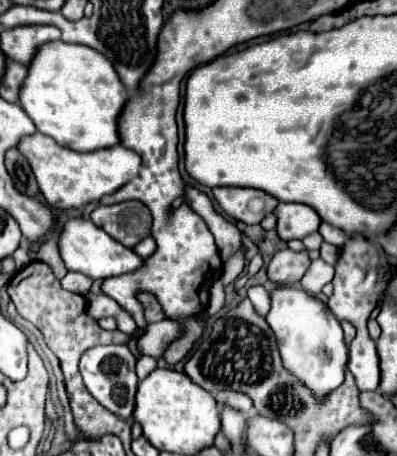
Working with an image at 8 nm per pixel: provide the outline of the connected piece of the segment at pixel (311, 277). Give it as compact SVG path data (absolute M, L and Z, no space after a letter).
M321 259L313 261L311 267L307 269L307 273L303 275L301 279L301 285L305 291L311 291L311 293L321 293L323 285L329 283L333 279L333 267Z

